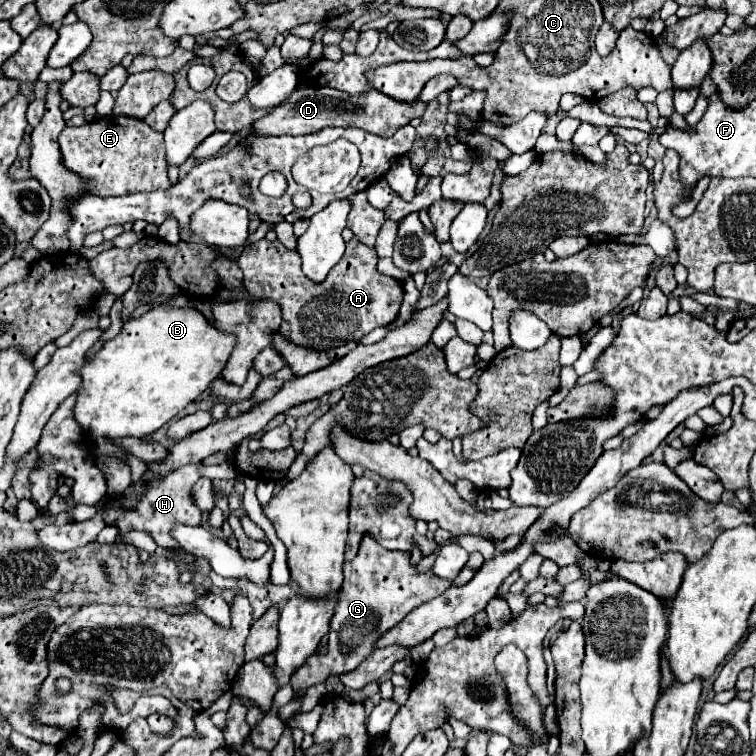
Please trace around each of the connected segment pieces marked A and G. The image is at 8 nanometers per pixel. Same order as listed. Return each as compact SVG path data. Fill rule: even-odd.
M357 238L347 242L341 262L329 272L323 284L313 284L301 272L301 258L295 250L283 248L279 240L259 240L247 246L239 256L245 274L243 286L253 298L271 298L283 310L281 334L301 346L313 350L329 350L347 342L357 342L377 326L391 324L403 302L403 286L389 276L377 272L375 248L365 246Z
M365 534L357 556L343 566L345 582L337 596L335 614L329 626L329 644L325 656L311 656L303 668L293 676L293 700L301 698L309 686L325 682L329 676L341 676L355 670L371 652L373 644L395 624L399 624L411 610L443 594L451 584L433 576L433 572L417 574L409 562L409 554L401 550L387 550Z

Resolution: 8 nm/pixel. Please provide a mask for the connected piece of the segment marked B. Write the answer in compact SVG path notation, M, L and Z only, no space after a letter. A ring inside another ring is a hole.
M157 306L143 316L125 322L113 340L107 340L95 356L83 362L79 370L81 386L75 392L75 420L85 432L95 436L141 438L145 434L153 434L211 386L227 364L233 346L235 336L215 330L199 310Z

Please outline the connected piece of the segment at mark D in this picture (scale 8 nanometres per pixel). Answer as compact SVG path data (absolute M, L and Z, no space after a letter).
M329 86L303 88L303 90L295 90L287 98L287 102L283 102L283 106L273 108L273 112L267 118L257 120L253 124L253 130L257 130L259 134L265 134L265 136L279 136L279 134L299 136L299 134L319 132L327 126L343 126L343 128L357 126L357 128L377 134L377 136L391 136L391 134L395 134L393 130L407 126L411 122L411 118L423 116L425 108L427 108L427 104L423 104L423 102L413 102L413 104L395 102L393 98L387 98L385 94L381 94L377 90L369 90L367 94L361 94L361 96L351 96L351 94L343 94Z

